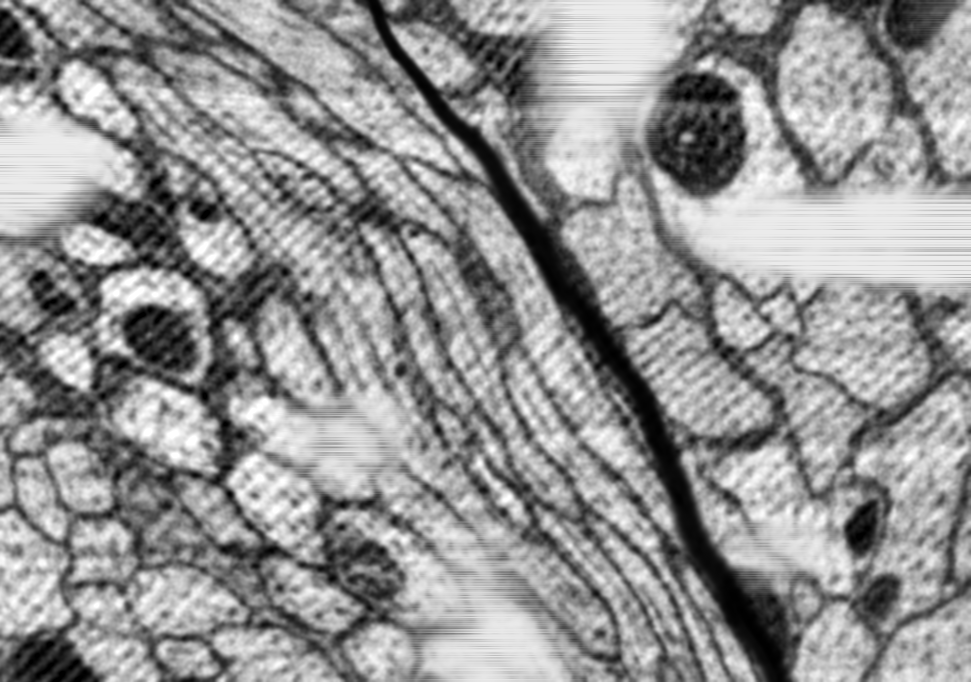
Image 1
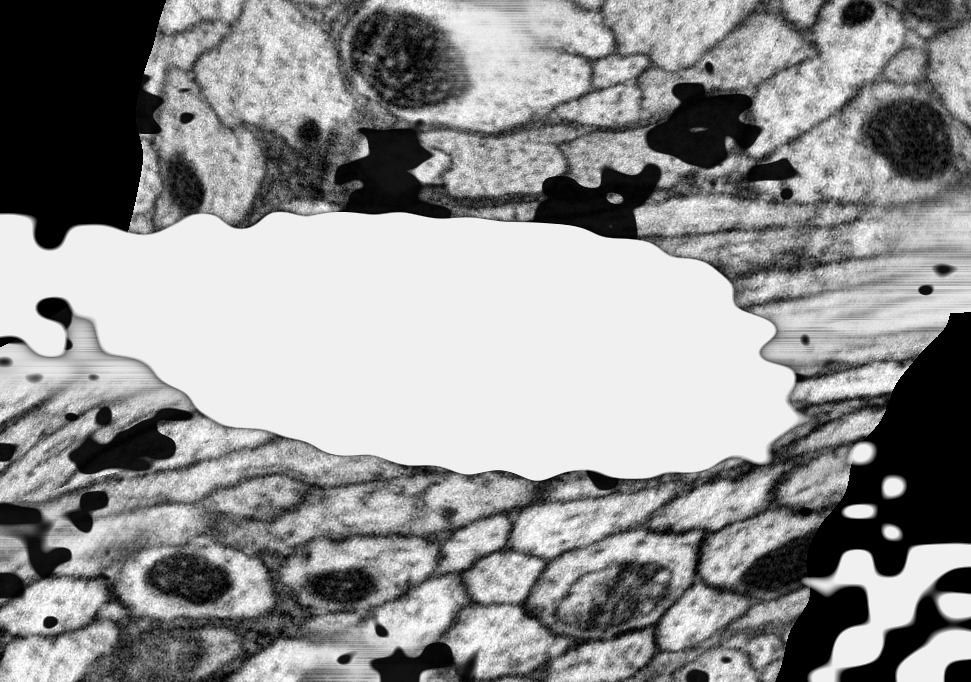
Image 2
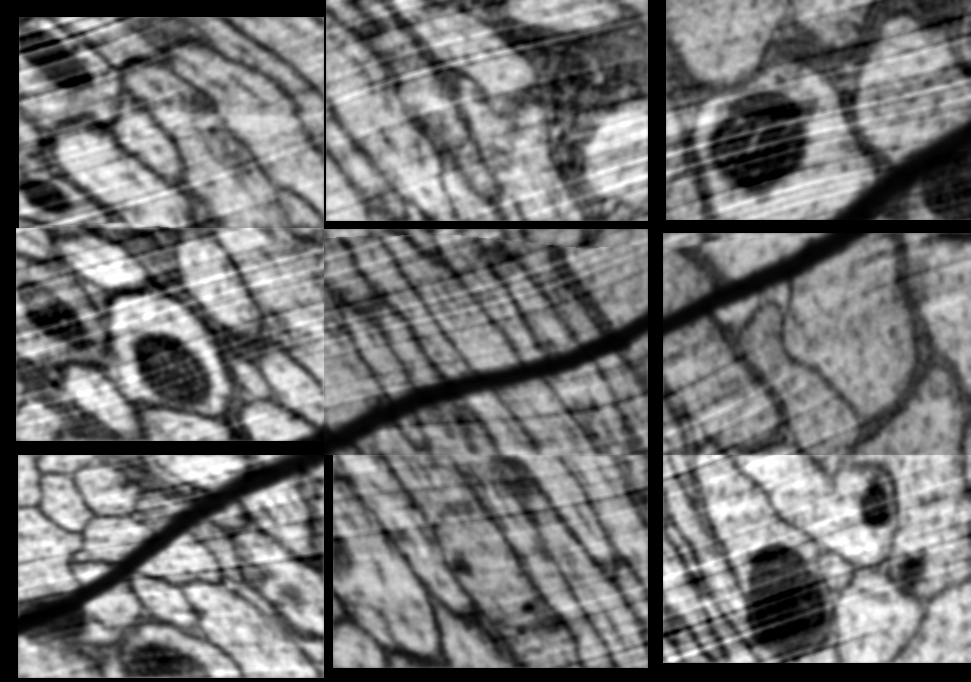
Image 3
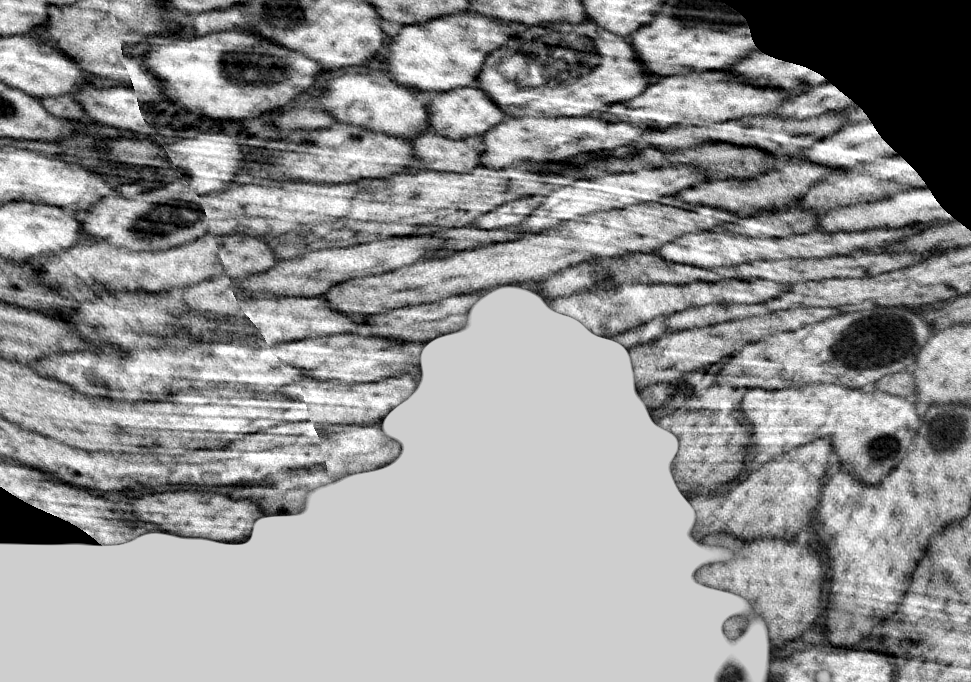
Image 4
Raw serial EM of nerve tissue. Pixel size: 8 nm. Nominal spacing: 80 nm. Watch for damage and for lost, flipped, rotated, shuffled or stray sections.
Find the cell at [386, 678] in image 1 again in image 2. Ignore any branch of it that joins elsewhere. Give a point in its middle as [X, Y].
[697, 613]

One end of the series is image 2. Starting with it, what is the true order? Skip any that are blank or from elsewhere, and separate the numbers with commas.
2, 4, 1, 3

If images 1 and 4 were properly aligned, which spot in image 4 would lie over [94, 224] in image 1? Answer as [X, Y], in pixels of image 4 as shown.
[128, 132]

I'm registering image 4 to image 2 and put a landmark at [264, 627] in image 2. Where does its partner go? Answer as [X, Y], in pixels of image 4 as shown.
[203, 129]

